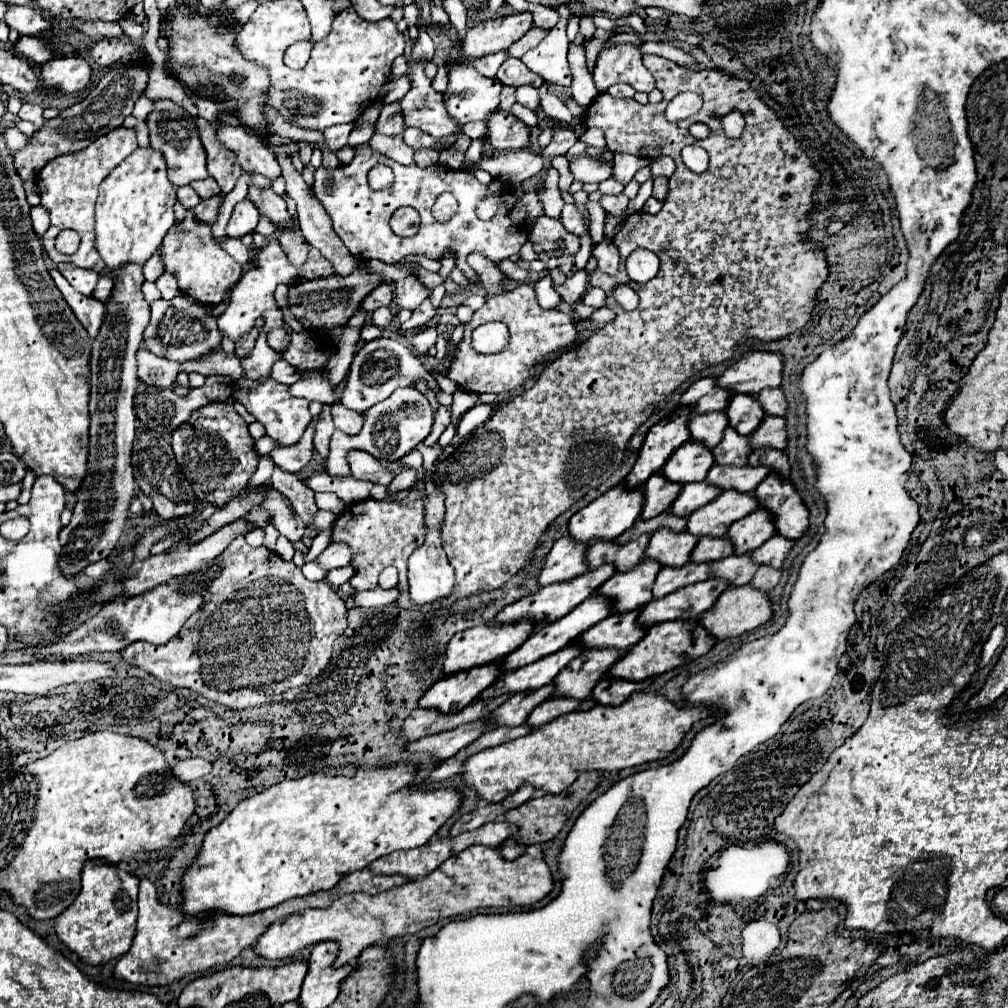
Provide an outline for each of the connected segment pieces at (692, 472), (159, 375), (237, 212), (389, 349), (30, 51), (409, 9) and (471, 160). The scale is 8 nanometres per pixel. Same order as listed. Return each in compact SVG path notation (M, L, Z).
M699 442L681 444L665 462L663 476L669 482L703 482L707 470L713 466L711 452L705 450Z
M141 348L137 352L137 362L139 362L139 378L147 386L155 388L171 388L179 372L189 372L187 364L163 360L161 356L151 354L147 348Z
M243 200L233 208L231 220L227 224L227 236L229 238L241 238L245 234L251 234L259 222L259 212L251 200Z
M375 338L365 344L353 358L353 364L349 368L349 382L343 392L343 406L363 414L367 408L371 408L371 404L377 404L379 400L391 396L395 388L411 384L417 378L415 374L429 374L417 354L413 354L405 344L397 340Z
M21 36L21 38L15 42L15 46L13 46L11 52L17 54L17 56L27 58L27 60L31 60L31 62L37 62L37 64L43 64L43 62L47 62L49 58L55 56L55 54L53 54L53 48L47 46L45 42L41 42L39 38L35 38L35 36Z
M409 4L403 8L403 18L409 24L409 36L417 40L417 22L419 22L419 10L415 4Z
M477 138L477 140L471 142L471 146L469 146L467 154L465 154L465 162L467 162L469 166L473 166L473 168L467 168L469 174L475 174L475 172L479 170L479 168L477 168L477 162L481 160L481 156L483 156L483 138Z

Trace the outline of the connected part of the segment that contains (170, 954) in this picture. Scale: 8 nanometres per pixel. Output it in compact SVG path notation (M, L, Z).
M367 868L353 872L351 876L345 876L339 880L339 884L327 892L313 892L307 896L299 896L295 900L285 900L283 904L275 908L267 908L263 912L257 912L255 916L219 916L217 912L211 912L211 916L195 916L185 918L179 910L167 908L157 900L157 890L149 878L139 880L139 918L137 918L137 936L133 940L133 946L127 954L121 956L121 960L115 966L115 978L117 980L129 980L133 984L145 984L145 986L167 986L175 980L181 980L187 974L193 972L207 972L217 966L223 966L231 962L235 956L241 954L243 948L251 946L257 936L261 936L275 920L291 916L303 908L327 908L333 900L337 900L343 894L351 892L367 892L367 894L379 894L383 890L391 890L395 886L401 886L407 882L403 876L373 876Z

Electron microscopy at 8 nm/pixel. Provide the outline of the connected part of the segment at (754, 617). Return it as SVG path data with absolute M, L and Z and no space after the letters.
M739 586L739 588L727 588L723 594L719 594L719 600L703 612L703 616L697 618L697 622L717 640L725 638L735 638L741 636L743 632L749 632L757 628L759 624L765 624L771 618L771 604L765 592L753 590L751 586Z

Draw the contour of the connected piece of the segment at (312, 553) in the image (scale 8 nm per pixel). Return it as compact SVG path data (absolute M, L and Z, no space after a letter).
M332 529L324 530L313 539L314 542L312 543L311 547L309 548L309 551L307 554L304 555L304 561L306 563L313 561L314 559L327 548L331 544L331 535L332 535Z

